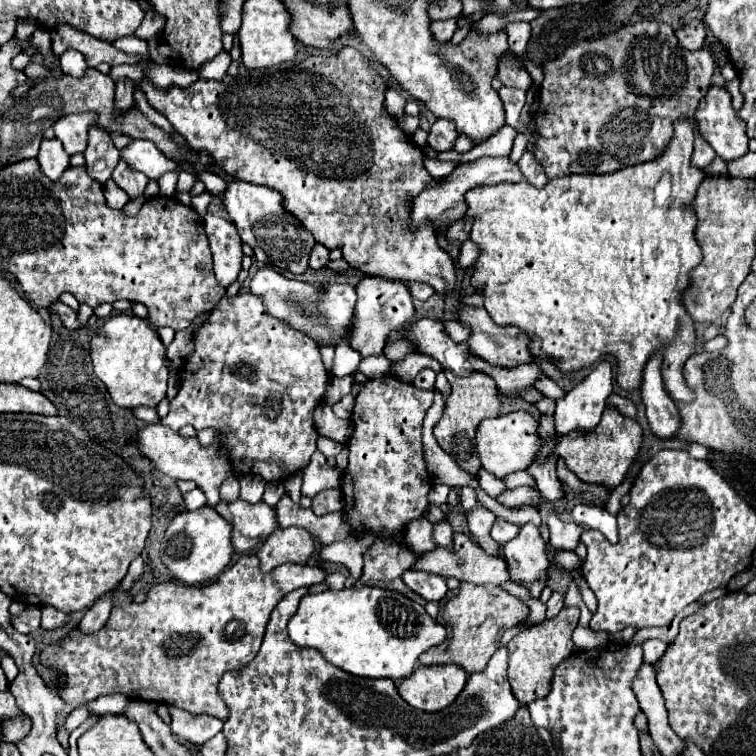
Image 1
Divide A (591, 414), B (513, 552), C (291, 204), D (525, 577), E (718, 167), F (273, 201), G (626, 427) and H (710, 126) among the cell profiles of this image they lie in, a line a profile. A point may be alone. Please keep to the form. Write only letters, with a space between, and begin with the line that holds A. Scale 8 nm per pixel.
A
B D
C
E
F
G
H

